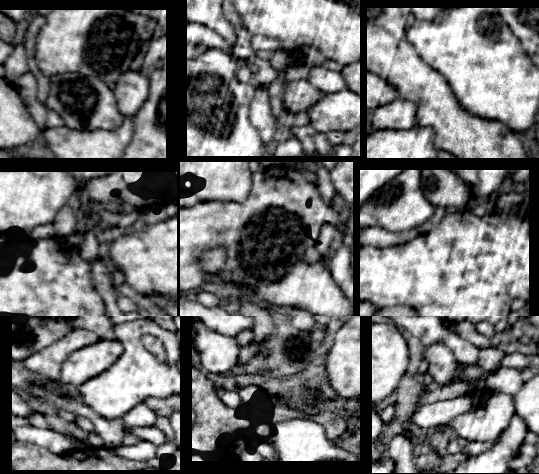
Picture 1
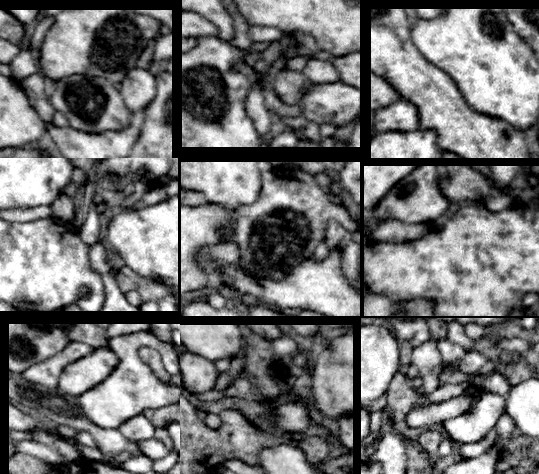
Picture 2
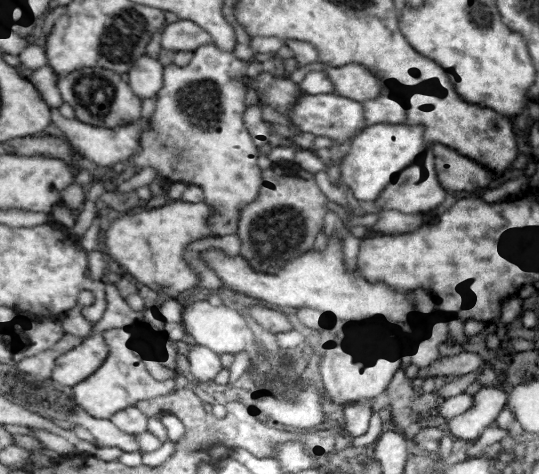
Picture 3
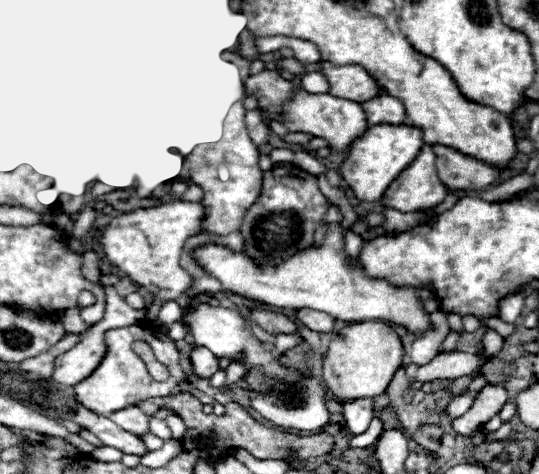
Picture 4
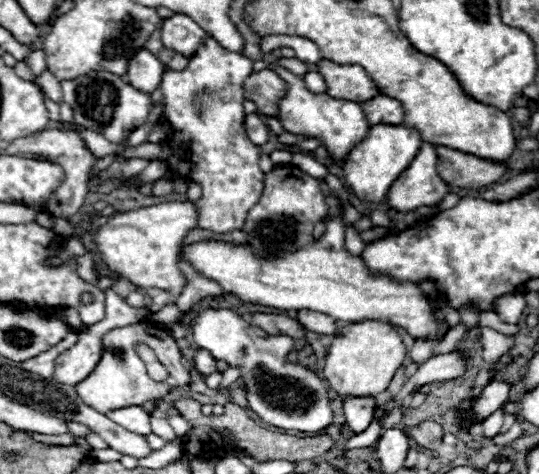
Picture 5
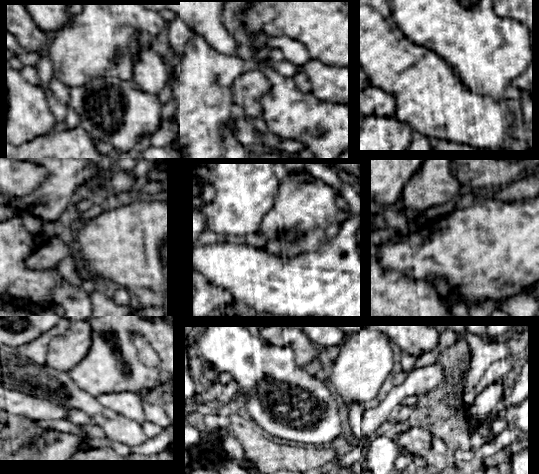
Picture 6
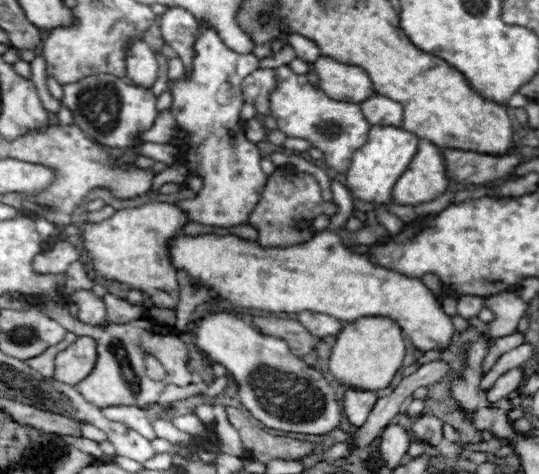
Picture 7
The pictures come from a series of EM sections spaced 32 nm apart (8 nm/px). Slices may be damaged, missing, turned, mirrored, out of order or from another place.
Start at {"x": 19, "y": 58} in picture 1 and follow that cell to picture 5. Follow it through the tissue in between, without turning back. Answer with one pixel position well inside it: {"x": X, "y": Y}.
{"x": 36, "y": 62}

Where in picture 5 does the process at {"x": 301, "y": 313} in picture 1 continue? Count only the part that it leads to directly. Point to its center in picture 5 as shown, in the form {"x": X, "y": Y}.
{"x": 322, "y": 324}

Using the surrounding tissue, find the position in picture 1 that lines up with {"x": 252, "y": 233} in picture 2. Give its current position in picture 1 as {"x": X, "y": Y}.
{"x": 244, "y": 233}

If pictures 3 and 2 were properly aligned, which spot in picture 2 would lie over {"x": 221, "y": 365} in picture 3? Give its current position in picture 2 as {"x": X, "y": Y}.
{"x": 215, "y": 374}

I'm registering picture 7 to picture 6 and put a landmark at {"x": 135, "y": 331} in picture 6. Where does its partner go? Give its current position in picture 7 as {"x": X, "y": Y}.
{"x": 142, "y": 345}

